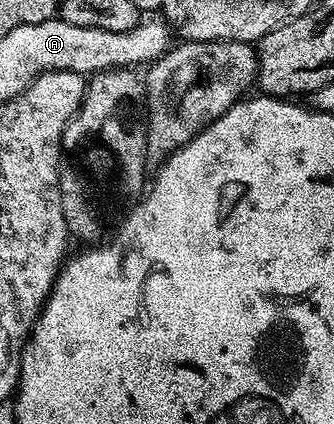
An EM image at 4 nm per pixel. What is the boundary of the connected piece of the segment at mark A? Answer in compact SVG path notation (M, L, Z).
M53 18L18 25L18 44L34 44L34 75L54 70L70 70L81 74L104 72L107 68L131 69L132 64L151 65L159 56L169 51L168 32L170 28L163 19L141 19L130 30L94 30L90 26L70 26L70 22Z

